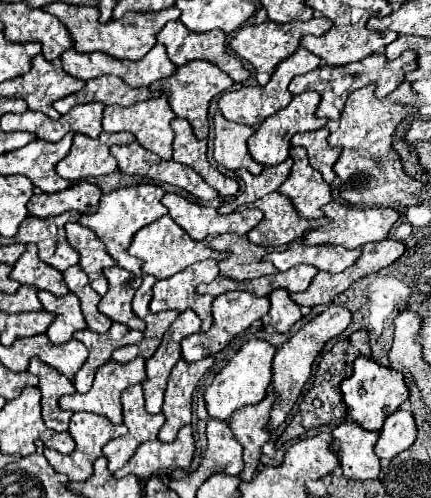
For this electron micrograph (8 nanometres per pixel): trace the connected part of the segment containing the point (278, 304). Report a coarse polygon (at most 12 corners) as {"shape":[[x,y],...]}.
{"shape":[[282,288],[268,298],[270,326],[288,332],[302,318],[300,306]]}

